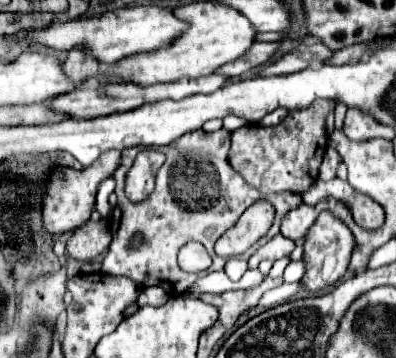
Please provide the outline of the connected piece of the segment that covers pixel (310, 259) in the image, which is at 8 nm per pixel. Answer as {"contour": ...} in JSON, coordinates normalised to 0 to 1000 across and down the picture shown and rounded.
{"contour":[[[808,592],[803,615],[783,631],[783,642],[768,659],[763,726],[773,732],[773,760],[758,782],[763,804],[798,816],[798,810],[813,810],[823,799],[848,793],[874,765],[889,693],[894,693],[894,659],[874,637],[874,626],[864,626],[864,615],[848,615],[848,603],[838,592]]]}

